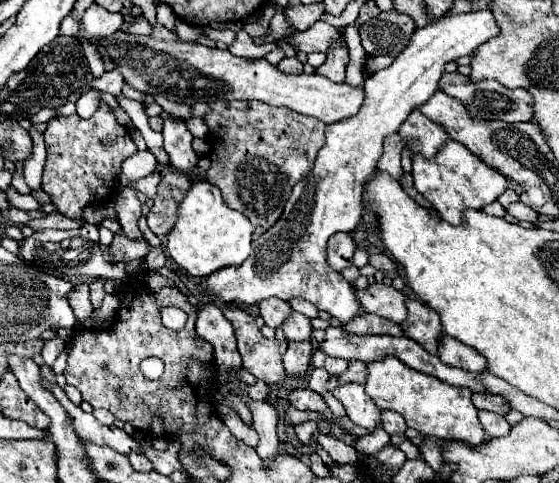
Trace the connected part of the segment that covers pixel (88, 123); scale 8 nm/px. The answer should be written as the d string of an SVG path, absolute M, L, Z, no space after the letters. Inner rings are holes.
M101 102L97 112L87 120L77 114L51 118L45 130L45 146L47 160L41 190L51 198L51 204L57 206L57 212L71 220L83 220L85 206L99 204L115 194L123 160L137 152L127 128L115 120L105 102Z

